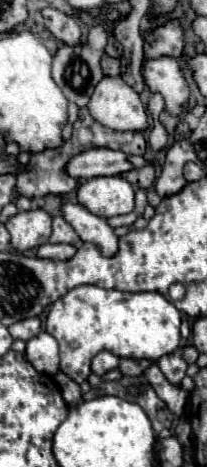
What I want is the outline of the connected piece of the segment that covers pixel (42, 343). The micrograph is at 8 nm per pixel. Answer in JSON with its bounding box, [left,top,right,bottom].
[27,331,59,375]

